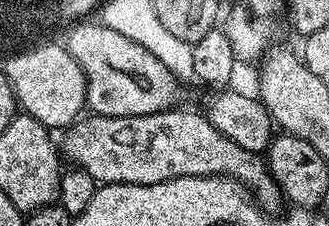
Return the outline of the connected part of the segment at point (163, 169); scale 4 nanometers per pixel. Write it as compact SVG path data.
M167 110L165 112L157 112L156 114L148 114L147 116L125 116L124 118L112 118L111 116L95 116L87 115L85 118L79 119L77 122L65 129L66 148L64 144L64 156L70 159L71 165L84 169L88 174L92 174L92 178L99 185L103 184L155 184L156 182L164 182L172 179L173 176L230 176L238 181L243 188L249 190L255 201L261 204L263 209L274 210L278 203L283 203L284 197L278 188L277 182L272 178L270 169L266 166L266 161L261 155L244 150L240 146L236 146L236 142L232 142L232 138L224 138L224 134L220 134L214 126L208 123L205 115L201 111L198 112L178 112L179 110Z

